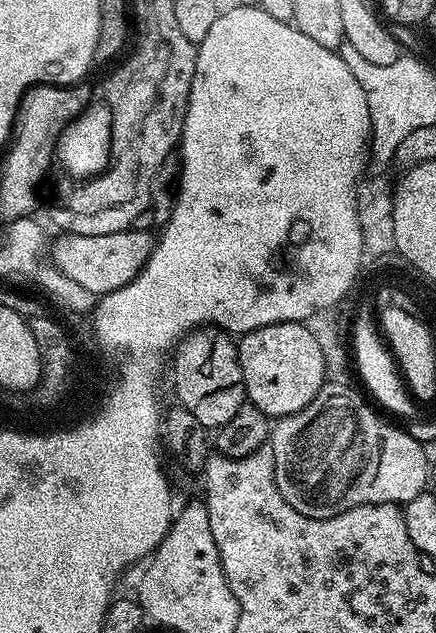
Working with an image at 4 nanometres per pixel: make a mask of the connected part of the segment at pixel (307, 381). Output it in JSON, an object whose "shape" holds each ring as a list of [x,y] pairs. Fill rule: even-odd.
{"shape":[[[288,320],[246,332],[237,340],[237,353],[248,403],[270,418],[303,410],[327,382],[327,359],[303,322]]]}

